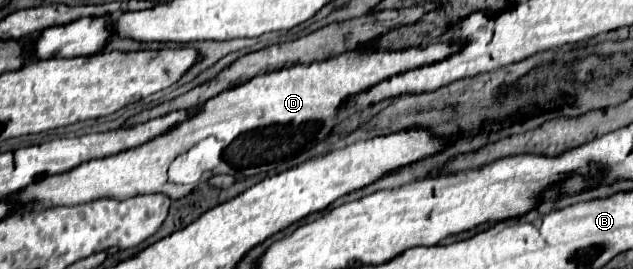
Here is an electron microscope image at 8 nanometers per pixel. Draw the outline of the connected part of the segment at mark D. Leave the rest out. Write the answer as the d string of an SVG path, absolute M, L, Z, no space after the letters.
M445 40L399 52L353 50L323 62L261 74L249 80L247 84L229 88L213 96L203 106L199 106L189 120L177 124L177 128L171 128L169 132L163 132L161 136L155 136L153 140L137 148L129 148L115 156L89 160L81 164L81 168L73 168L65 174L61 172L61 176L46 176L29 184L25 192L17 192L17 200L33 200L33 204L29 204L29 208L17 208L17 212L77 206L101 198L125 200L153 192L161 192L177 200L181 196L187 196L191 189L187 189L189 187L186 185L169 182L169 164L207 136L215 136L217 140L225 142L225 160L221 168L217 168L217 172L241 176L273 172L283 162L301 156L317 142L327 138L327 134L337 124L339 106L347 96L363 92L395 74L419 68L421 64L433 64L437 60L443 60L453 52L457 52L457 44L449 44Z

